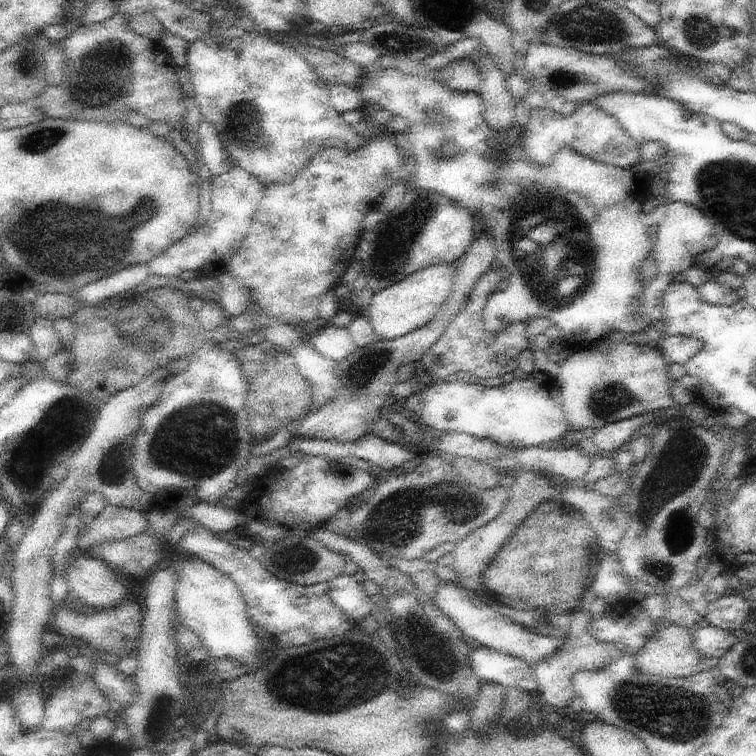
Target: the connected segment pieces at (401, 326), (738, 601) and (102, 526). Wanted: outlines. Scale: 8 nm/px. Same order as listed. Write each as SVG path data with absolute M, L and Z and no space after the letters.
M435 264L378 291L366 308L367 319L378 338L390 340L406 336L430 322L450 298L456 280L456 270L455 265Z
M723 595L708 604L706 620L710 626L734 631L750 618L749 602L742 595Z
M151 503L140 510L107 504L98 518L80 531L78 551L90 551L93 546L108 540L122 540L149 532L147 513L150 507Z

